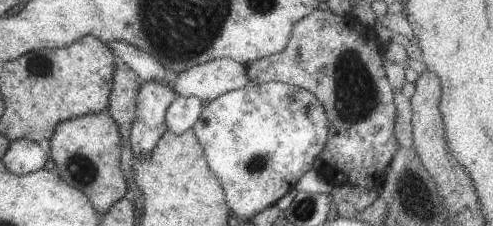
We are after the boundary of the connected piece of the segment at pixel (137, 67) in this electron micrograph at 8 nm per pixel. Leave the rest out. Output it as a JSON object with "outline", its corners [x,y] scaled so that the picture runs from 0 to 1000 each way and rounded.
{"outline":[[[227,181],[217,199],[225,212],[227,239],[239,270],[254,279],[286,358],[331,363],[351,394],[361,345],[359,323],[339,314],[318,261],[274,204],[249,186]]]}

